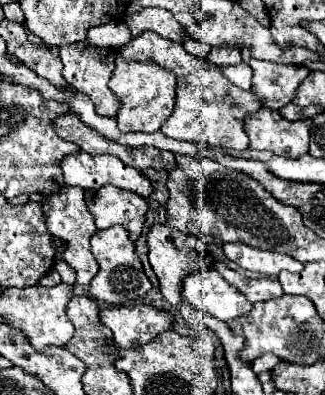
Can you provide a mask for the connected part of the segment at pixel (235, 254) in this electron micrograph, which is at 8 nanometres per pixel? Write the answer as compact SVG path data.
M228 242L224 244L224 254L226 258L234 260L240 268L258 272L262 276L276 276L280 270L290 270L290 272L300 272L302 264L288 254L278 254L270 250L260 250L246 246L242 242Z

